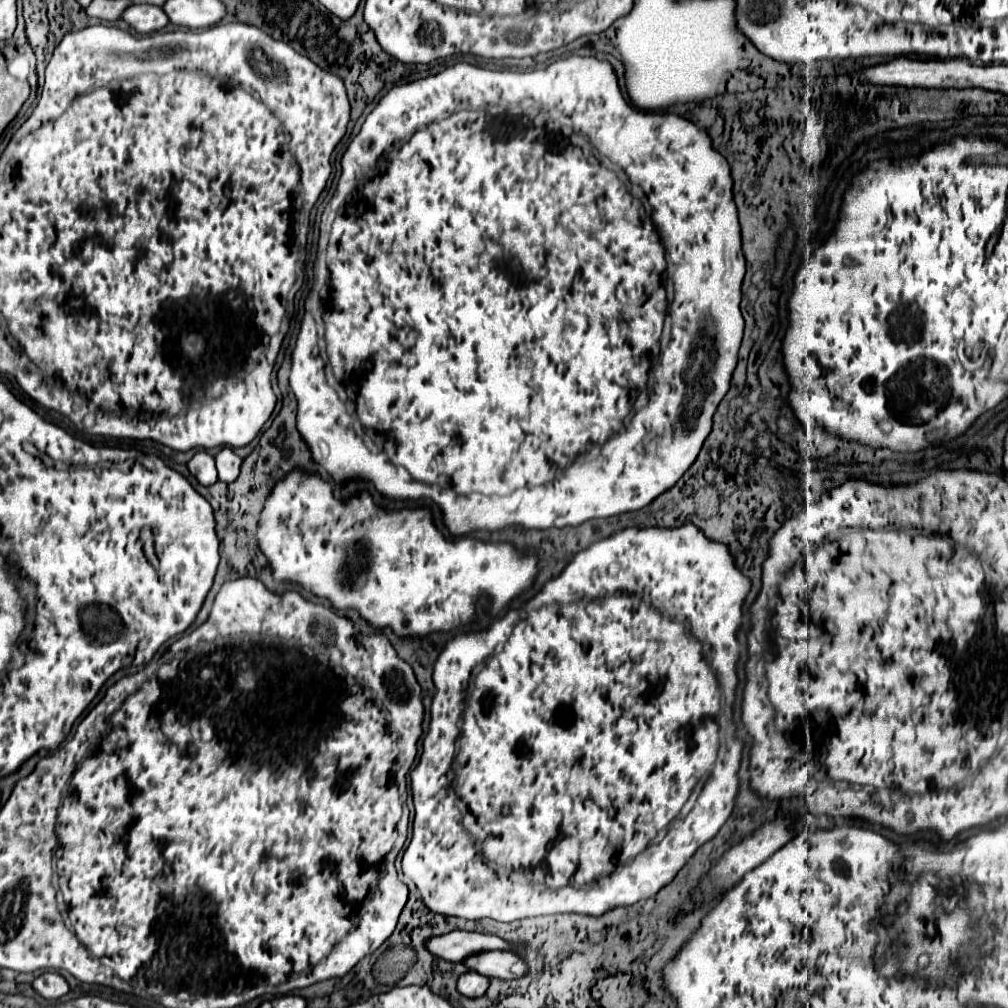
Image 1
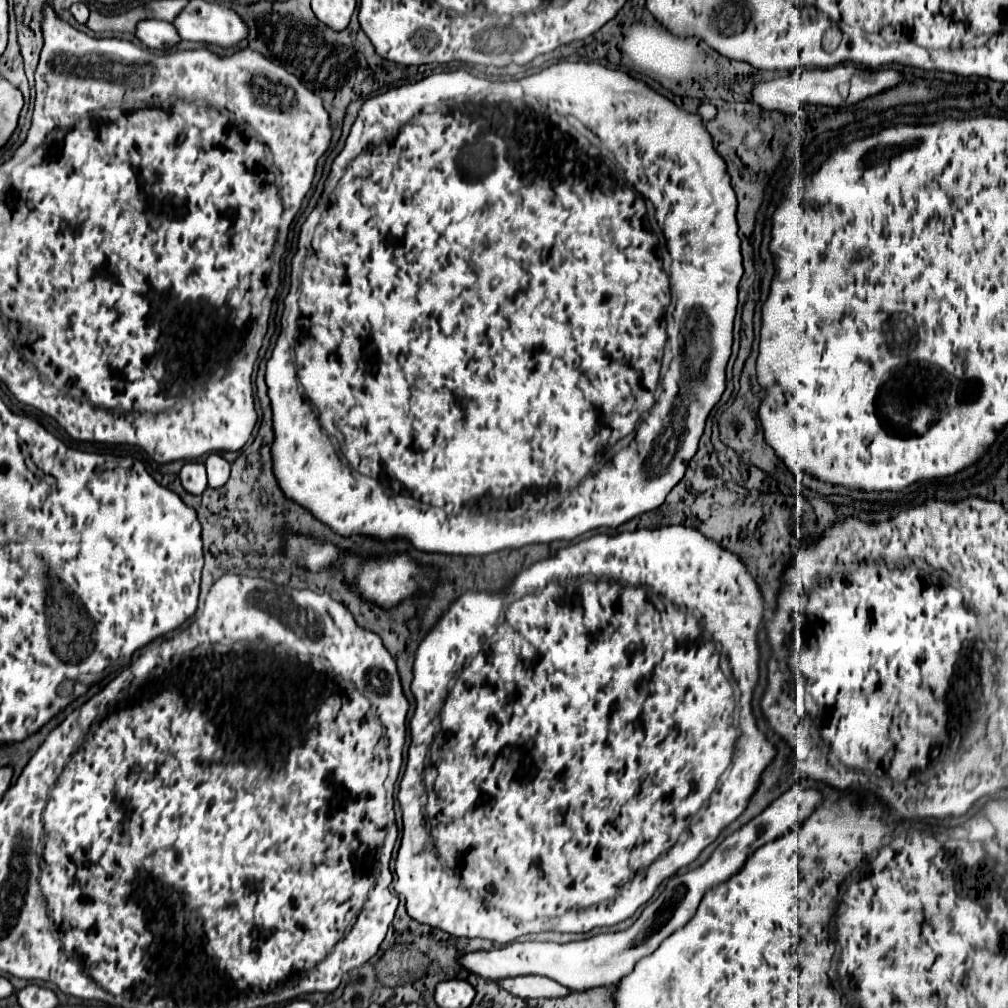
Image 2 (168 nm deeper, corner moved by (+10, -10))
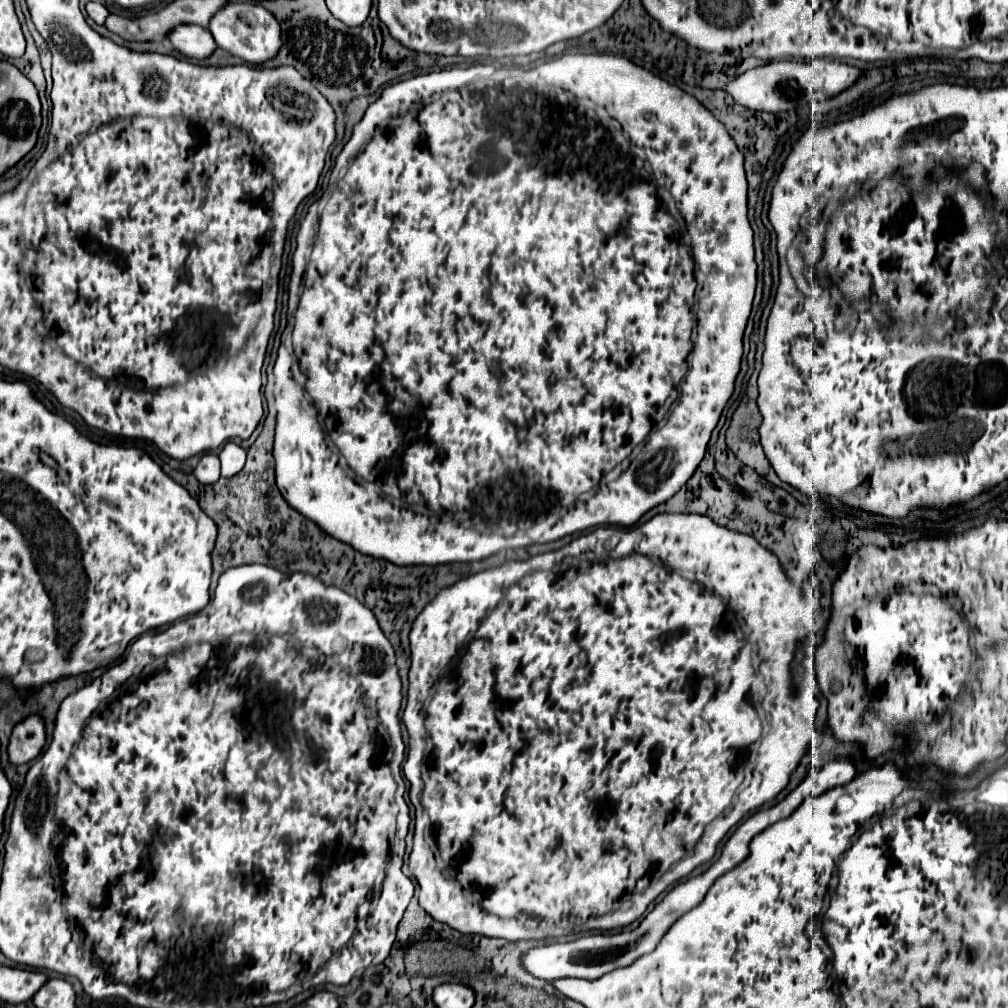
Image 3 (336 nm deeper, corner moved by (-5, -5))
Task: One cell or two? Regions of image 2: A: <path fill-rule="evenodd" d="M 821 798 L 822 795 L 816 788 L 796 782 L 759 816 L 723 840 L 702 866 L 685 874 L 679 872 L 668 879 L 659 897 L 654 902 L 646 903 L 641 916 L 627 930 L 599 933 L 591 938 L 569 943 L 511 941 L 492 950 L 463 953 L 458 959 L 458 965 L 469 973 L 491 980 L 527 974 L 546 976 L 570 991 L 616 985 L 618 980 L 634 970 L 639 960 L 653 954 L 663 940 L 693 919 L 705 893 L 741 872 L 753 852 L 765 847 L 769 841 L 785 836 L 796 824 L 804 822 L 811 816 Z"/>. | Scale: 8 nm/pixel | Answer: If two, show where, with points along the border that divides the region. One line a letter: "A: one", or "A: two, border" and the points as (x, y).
A: one

